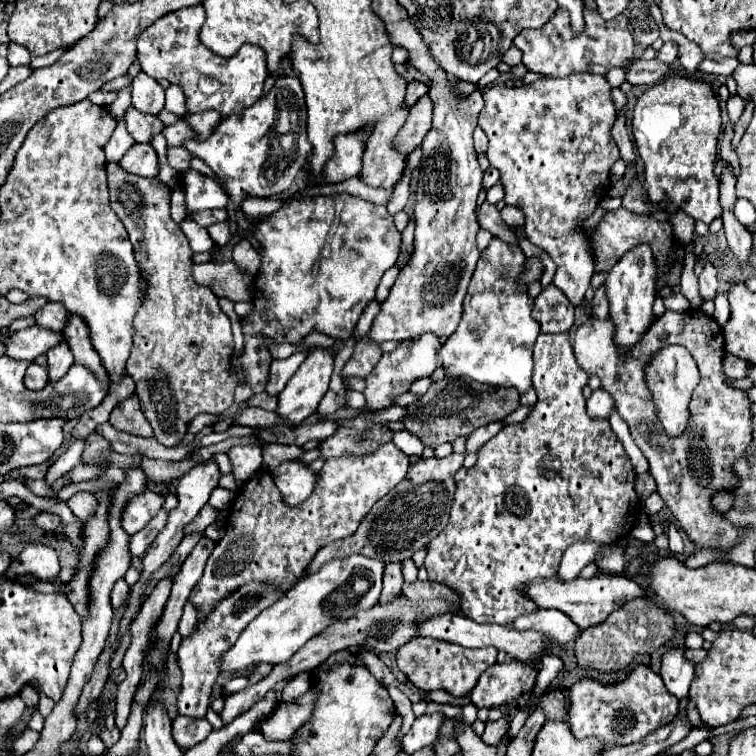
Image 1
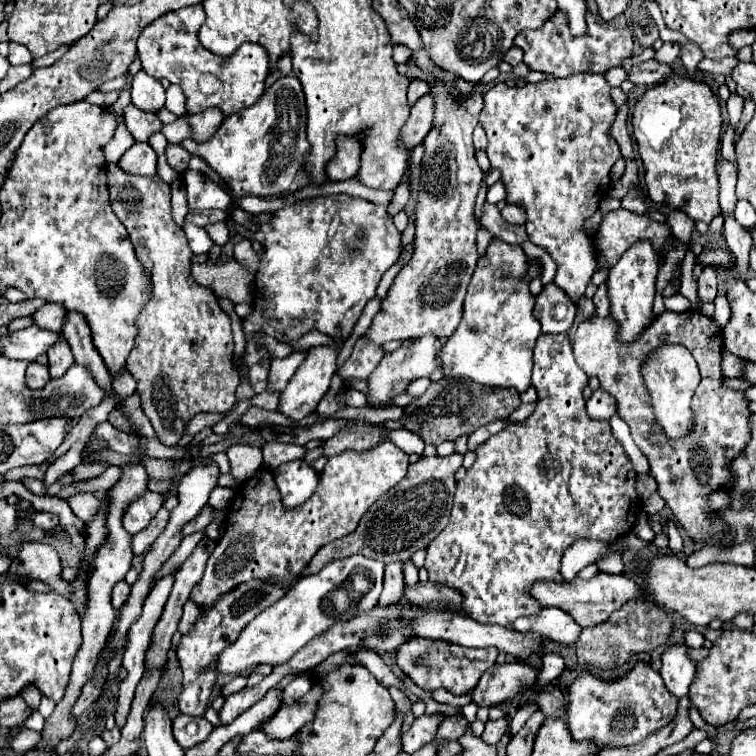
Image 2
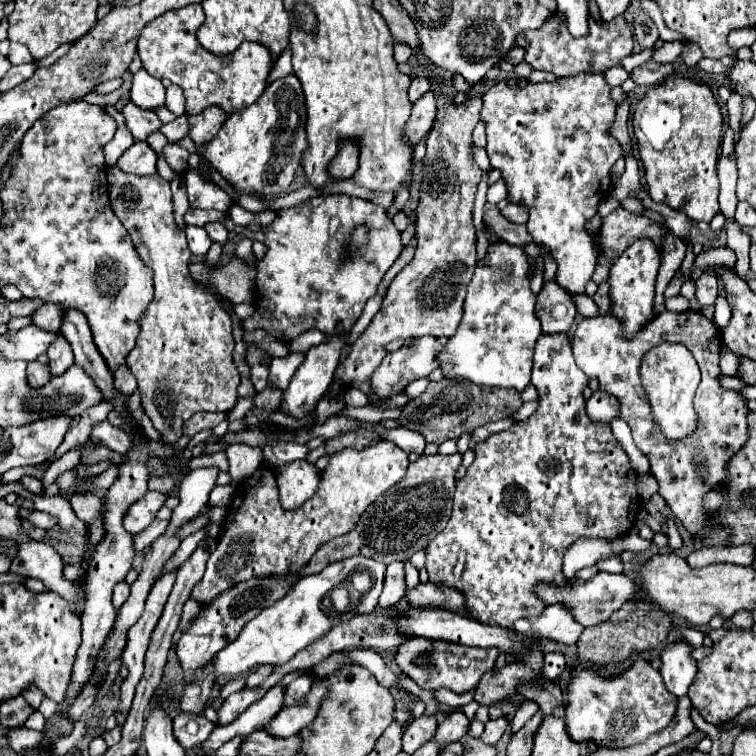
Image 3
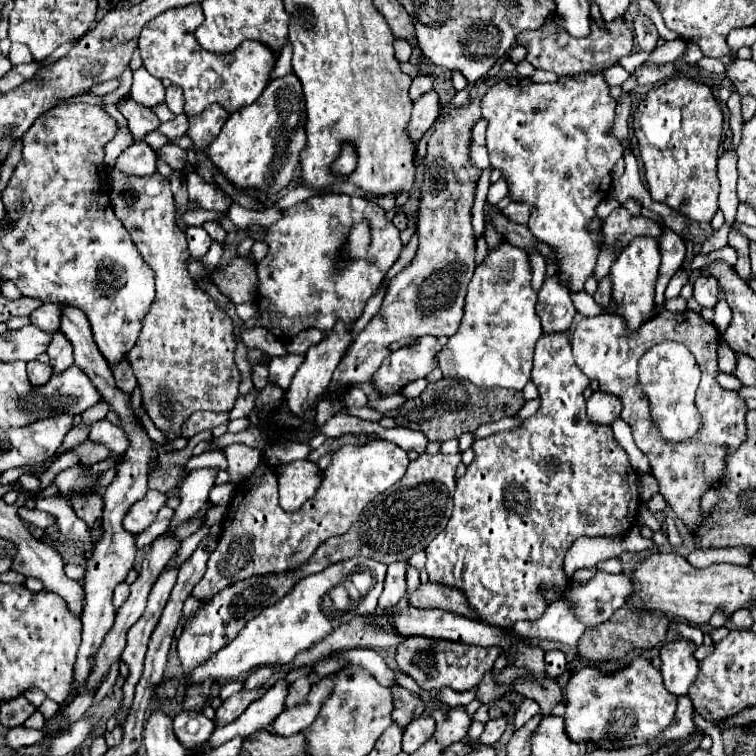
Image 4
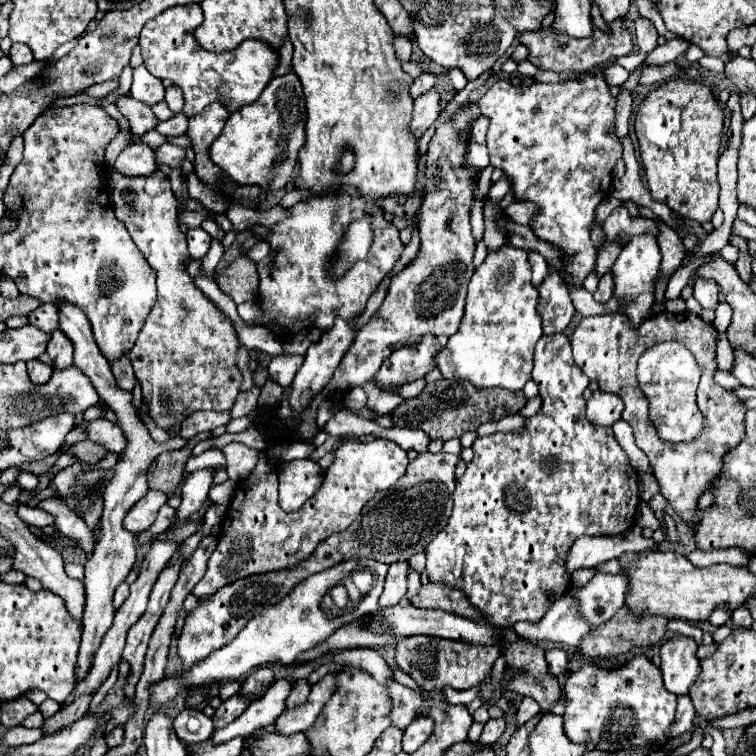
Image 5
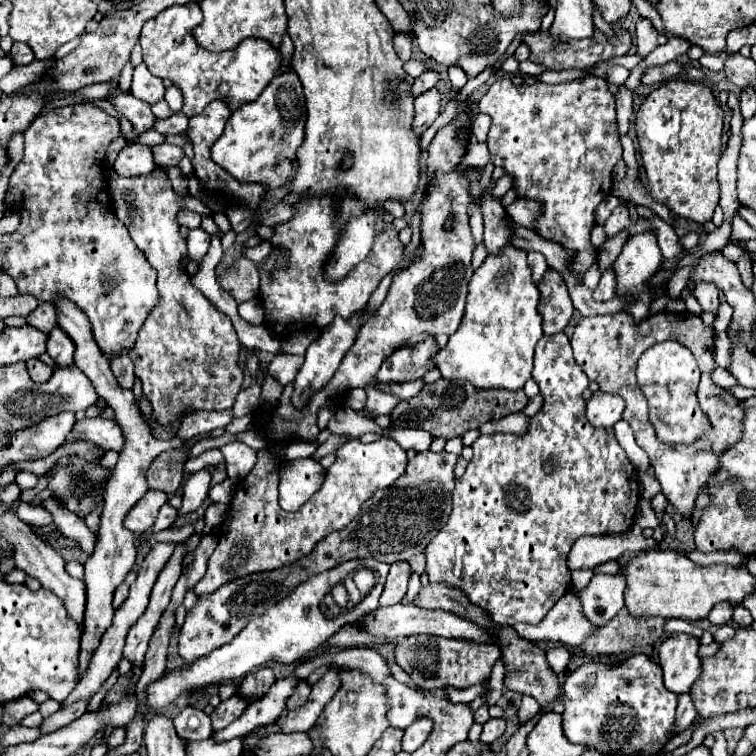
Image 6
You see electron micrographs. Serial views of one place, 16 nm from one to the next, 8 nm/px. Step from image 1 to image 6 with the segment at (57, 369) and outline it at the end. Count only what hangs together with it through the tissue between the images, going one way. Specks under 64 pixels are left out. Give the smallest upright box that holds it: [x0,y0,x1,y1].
[48,328,74,368]

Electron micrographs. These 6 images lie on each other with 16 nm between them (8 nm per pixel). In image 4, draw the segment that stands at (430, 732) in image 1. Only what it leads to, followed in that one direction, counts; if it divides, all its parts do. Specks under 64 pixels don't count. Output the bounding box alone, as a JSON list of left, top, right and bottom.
[402,714,436,754]

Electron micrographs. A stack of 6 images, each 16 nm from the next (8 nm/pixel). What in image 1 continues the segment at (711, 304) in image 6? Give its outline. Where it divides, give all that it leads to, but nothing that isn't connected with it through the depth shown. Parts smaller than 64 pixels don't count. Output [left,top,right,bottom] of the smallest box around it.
[698,262,716,298]

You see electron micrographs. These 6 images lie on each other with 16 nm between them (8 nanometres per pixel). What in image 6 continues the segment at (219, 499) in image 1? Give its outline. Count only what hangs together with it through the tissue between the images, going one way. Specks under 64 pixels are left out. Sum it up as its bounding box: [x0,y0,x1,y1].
[209,480,234,504]

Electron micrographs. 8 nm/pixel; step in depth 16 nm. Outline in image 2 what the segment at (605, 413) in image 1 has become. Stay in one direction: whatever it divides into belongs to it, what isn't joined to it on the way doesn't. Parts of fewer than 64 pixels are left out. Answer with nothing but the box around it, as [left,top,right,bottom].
[586,390,616,420]

